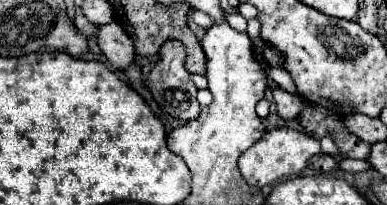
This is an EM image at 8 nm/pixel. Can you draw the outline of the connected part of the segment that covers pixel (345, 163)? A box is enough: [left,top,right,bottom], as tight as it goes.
[339,160,371,172]

